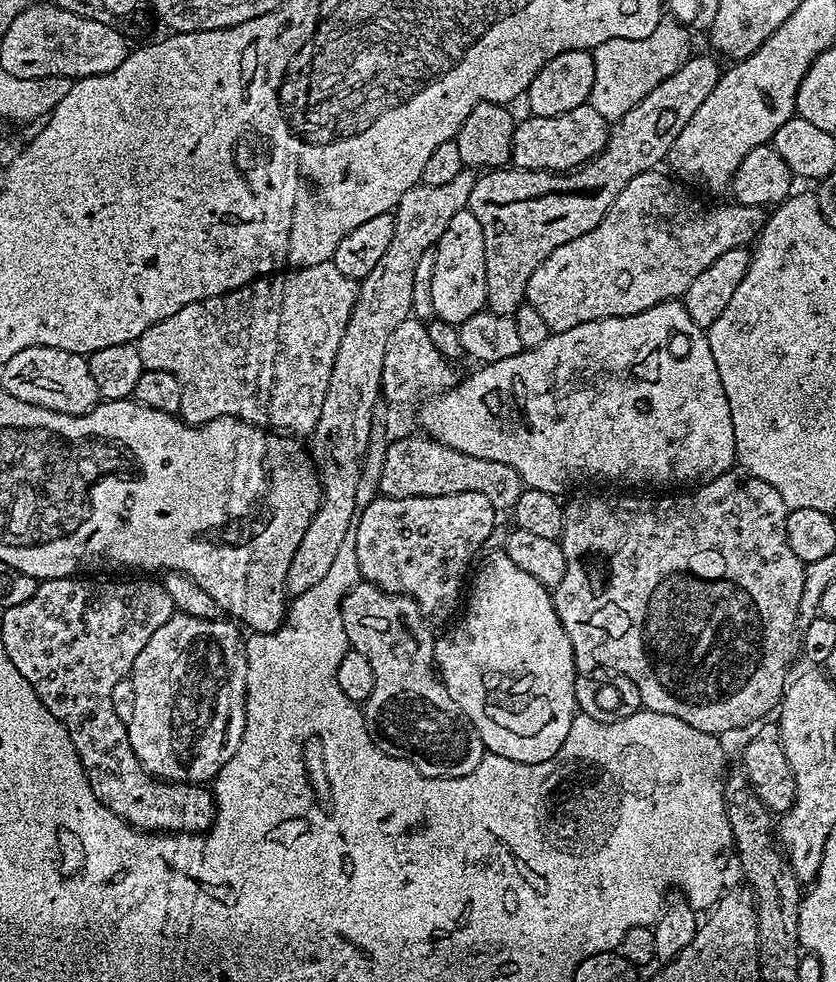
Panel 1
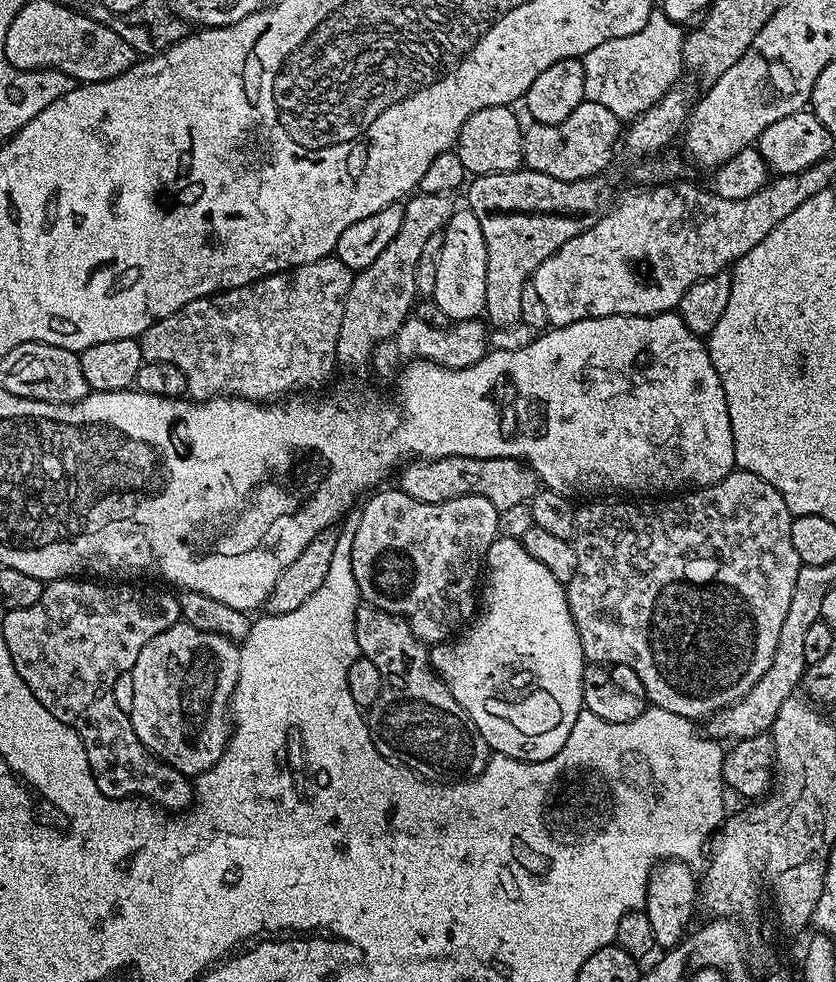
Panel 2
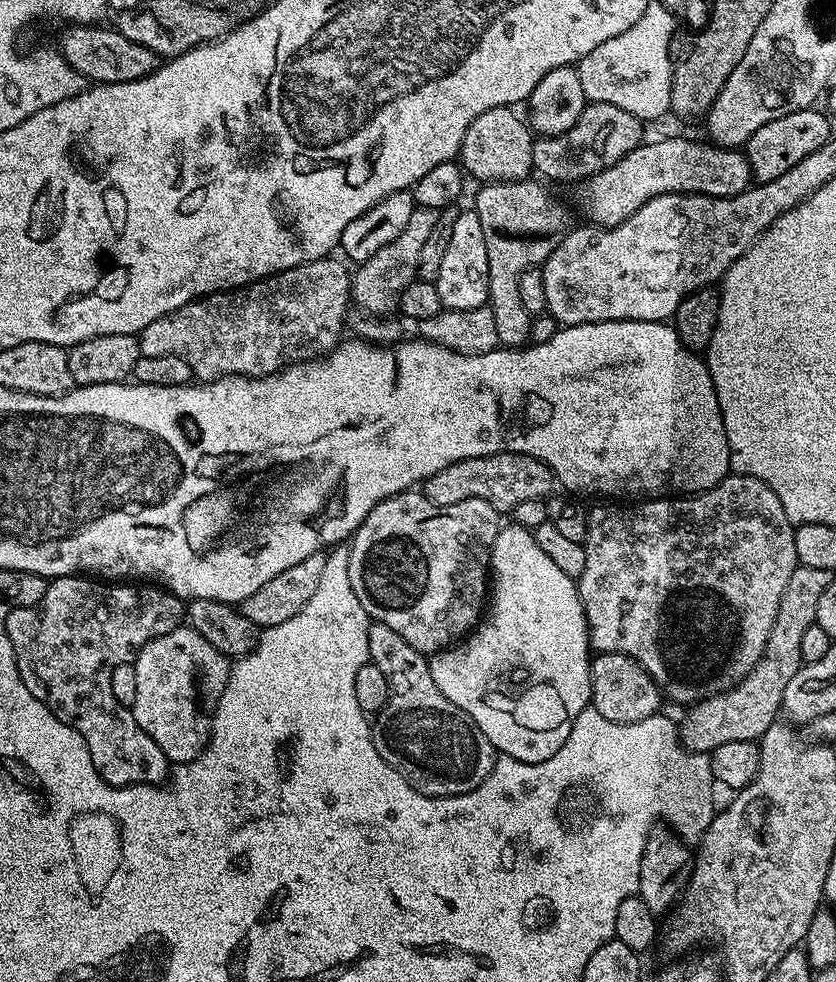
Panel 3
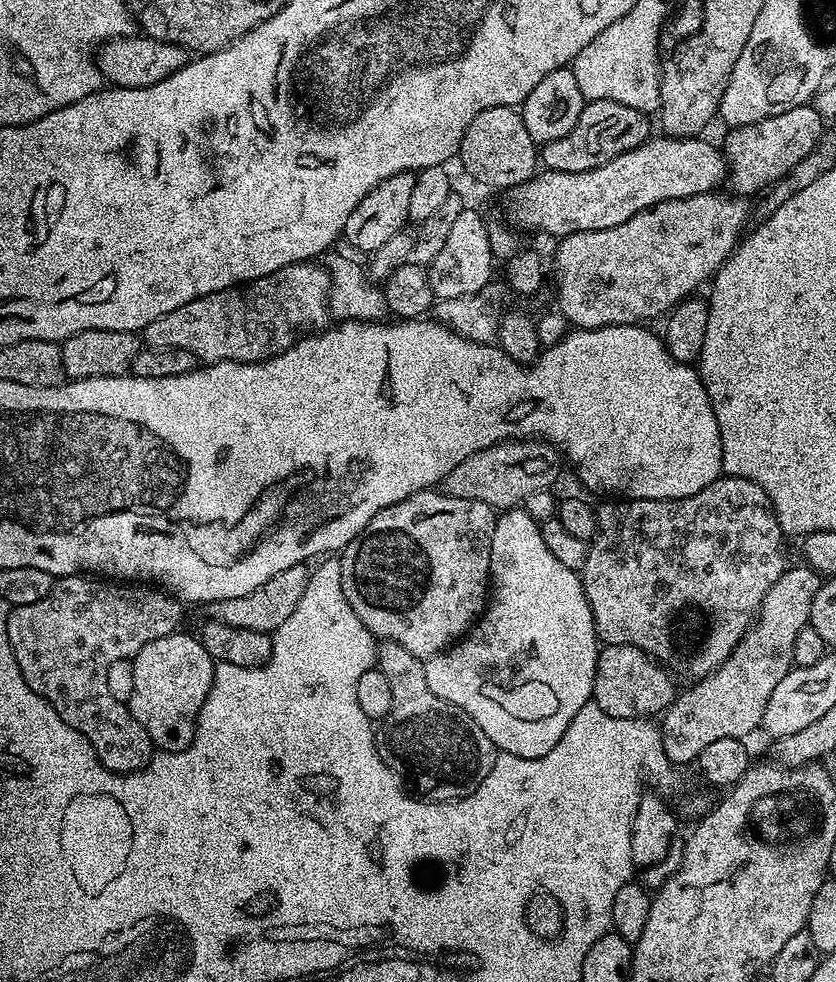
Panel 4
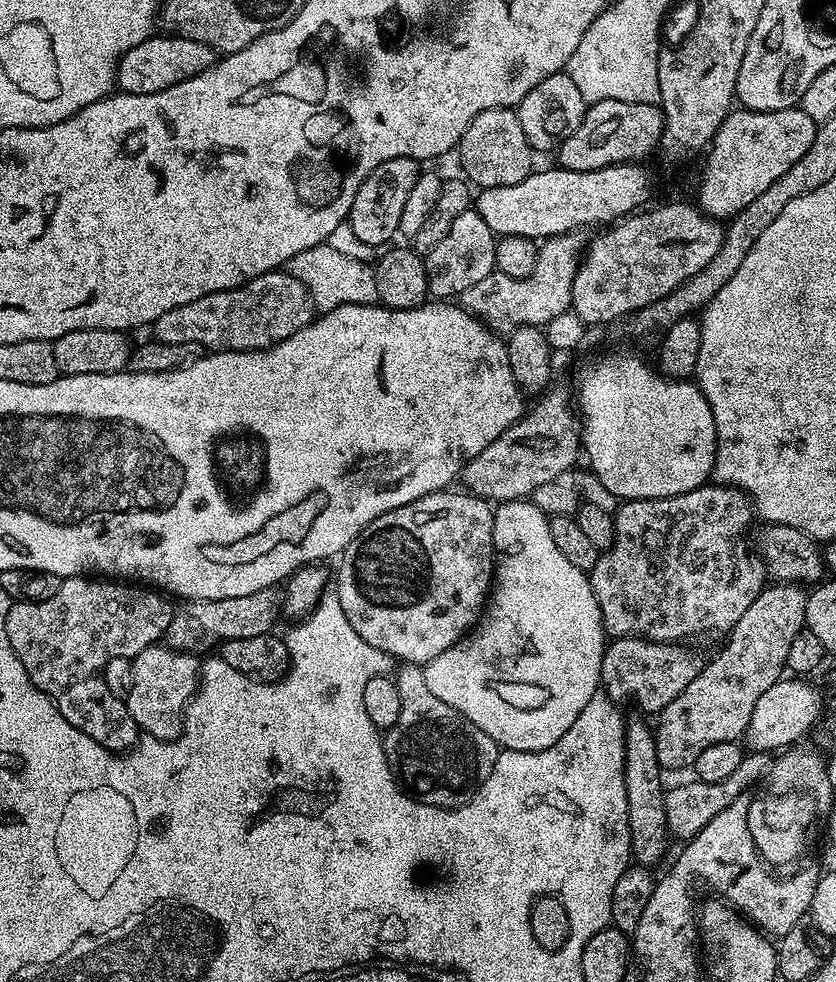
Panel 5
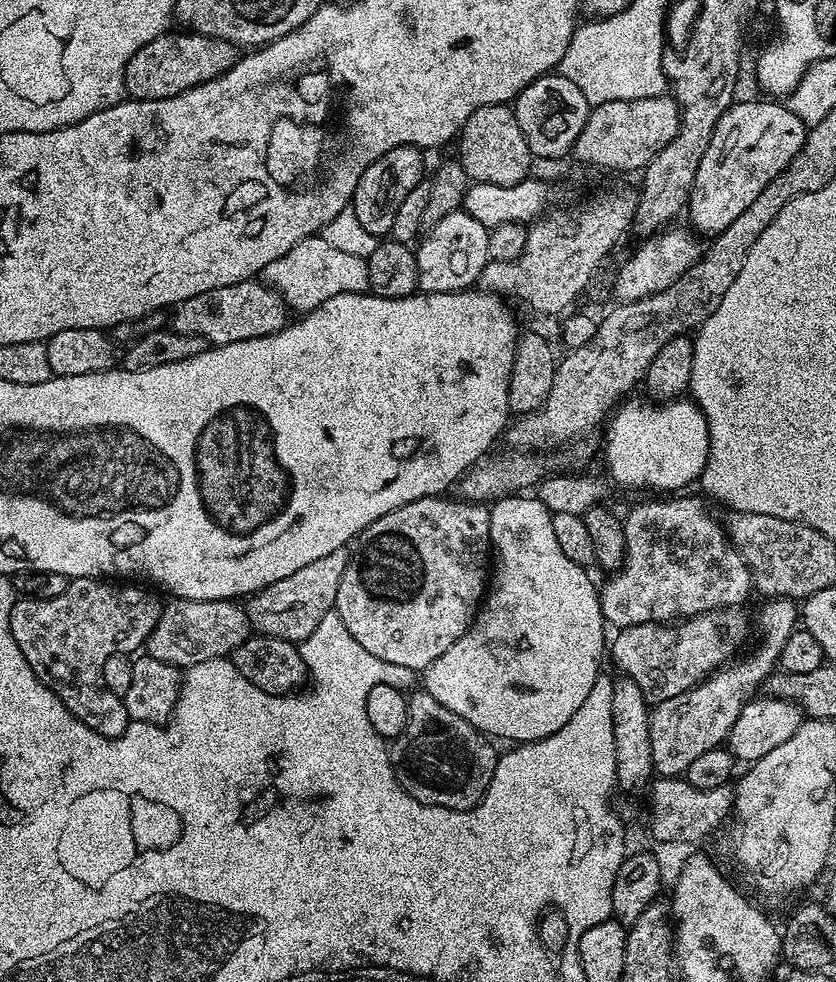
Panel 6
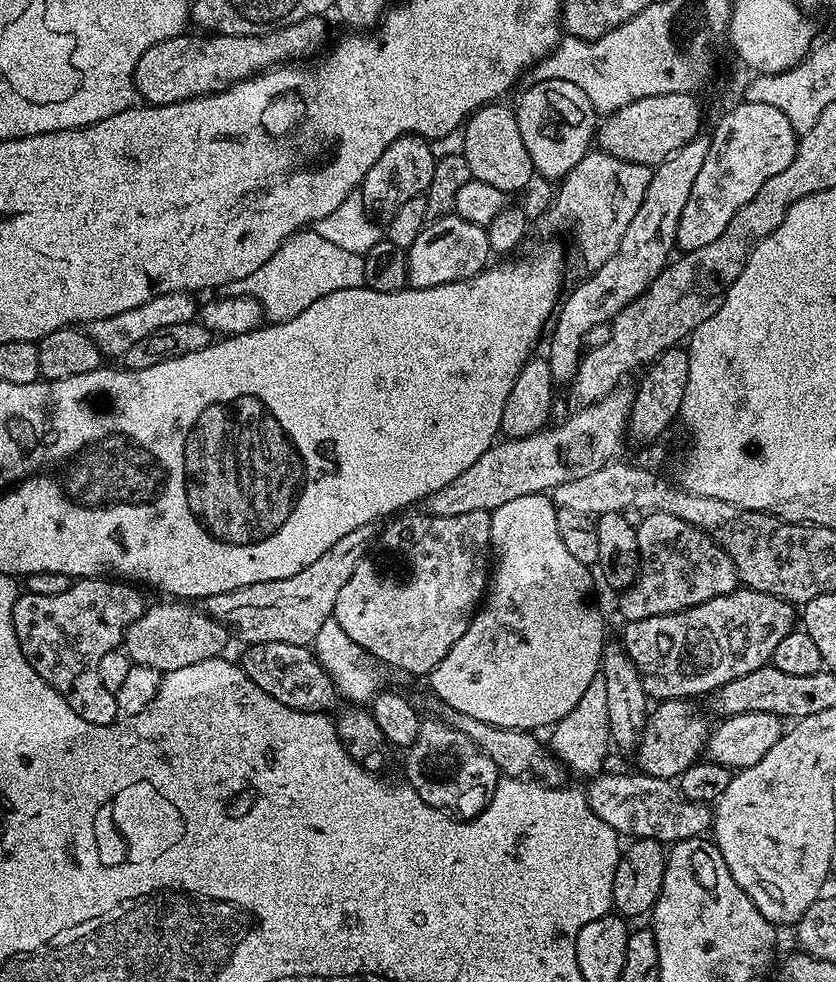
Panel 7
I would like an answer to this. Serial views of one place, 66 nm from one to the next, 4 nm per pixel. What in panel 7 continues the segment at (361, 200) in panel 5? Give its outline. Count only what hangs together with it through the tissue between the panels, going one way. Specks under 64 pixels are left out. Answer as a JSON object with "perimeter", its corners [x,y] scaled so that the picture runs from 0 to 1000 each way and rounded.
{"perimeter":[[[496,136],[478,138],[443,169],[435,178],[435,186],[429,188],[428,198],[435,203],[435,213],[450,222],[463,222],[481,210],[481,206],[490,206],[490,202],[506,200],[514,189],[514,181],[519,181],[519,169],[524,160],[517,156],[516,146]]]}

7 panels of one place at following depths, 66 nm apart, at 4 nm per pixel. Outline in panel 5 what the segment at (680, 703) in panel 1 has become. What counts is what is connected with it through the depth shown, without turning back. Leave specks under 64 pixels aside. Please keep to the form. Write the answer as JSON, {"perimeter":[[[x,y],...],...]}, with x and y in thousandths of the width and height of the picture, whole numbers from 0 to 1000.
{"perimeter":[[[848,491],[821,503],[798,505],[791,509],[749,509],[740,515],[743,517],[736,518],[734,521],[732,555],[719,561],[706,584],[708,604],[711,609],[715,609],[715,621],[720,625],[724,645],[732,650],[767,648],[770,652],[781,652],[788,656],[812,656],[824,654],[823,652],[830,651],[831,648],[842,648],[846,644],[862,644],[862,646],[874,644],[876,638],[883,633],[883,629],[888,629],[888,625],[892,625],[897,613],[902,613],[902,609],[907,609],[909,602],[916,598],[914,571],[902,561],[901,555],[898,553],[895,555],[895,537],[898,536],[900,530],[902,531],[902,518],[894,501],[868,493]]]}

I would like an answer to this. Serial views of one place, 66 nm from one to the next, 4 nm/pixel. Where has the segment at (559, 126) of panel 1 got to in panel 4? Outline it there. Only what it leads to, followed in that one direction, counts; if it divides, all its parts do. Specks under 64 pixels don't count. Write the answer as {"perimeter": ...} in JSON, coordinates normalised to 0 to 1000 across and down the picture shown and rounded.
{"perimeter":[[[702,103],[691,124],[687,124],[687,132],[682,132],[682,136],[672,141],[663,141],[645,152],[645,166],[657,175],[711,173],[739,161],[739,157],[749,157],[749,153],[758,153],[772,147],[778,141],[775,122],[772,115],[754,108],[744,108],[744,104]]]}

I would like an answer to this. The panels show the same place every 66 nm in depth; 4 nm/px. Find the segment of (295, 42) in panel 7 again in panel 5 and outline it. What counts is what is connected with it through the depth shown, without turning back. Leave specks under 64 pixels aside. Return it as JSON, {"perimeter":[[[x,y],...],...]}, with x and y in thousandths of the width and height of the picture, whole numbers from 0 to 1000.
{"perimeter":[[[183,35],[175,43],[165,43],[151,55],[144,57],[139,64],[139,84],[142,93],[156,96],[189,96],[213,84],[222,84],[222,79],[232,79],[232,75],[242,75],[242,71],[258,64],[260,54],[242,43],[232,43],[227,39],[218,39],[209,35]]]}

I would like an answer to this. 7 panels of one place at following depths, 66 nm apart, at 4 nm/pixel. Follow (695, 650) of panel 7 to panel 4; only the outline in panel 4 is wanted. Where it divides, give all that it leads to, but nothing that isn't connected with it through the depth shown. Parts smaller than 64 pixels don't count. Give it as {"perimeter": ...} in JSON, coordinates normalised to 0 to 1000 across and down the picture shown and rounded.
{"perimeter":[[[730,656],[719,659],[713,669],[708,713],[734,731],[785,731],[799,724],[811,708],[811,701],[804,696],[806,692],[799,681],[768,662],[752,656]]]}

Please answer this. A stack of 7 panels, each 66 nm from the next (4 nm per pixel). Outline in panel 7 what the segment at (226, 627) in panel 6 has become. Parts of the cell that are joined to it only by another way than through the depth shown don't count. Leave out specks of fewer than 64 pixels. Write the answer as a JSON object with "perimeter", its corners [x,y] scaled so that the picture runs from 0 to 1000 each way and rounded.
{"perimeter":[[[201,613],[206,615],[187,615],[173,618],[172,626],[167,627],[152,644],[148,645],[147,663],[152,664],[153,669],[158,671],[159,676],[169,676],[170,678],[179,678],[184,682],[189,682],[194,686],[203,682],[218,682],[218,678],[232,678],[237,674],[246,674],[248,672],[260,671],[264,667],[263,664],[273,656],[273,648],[275,649],[275,641],[273,636],[263,631],[258,631],[255,627],[250,627],[248,623],[238,618],[228,619],[225,613]]]}

